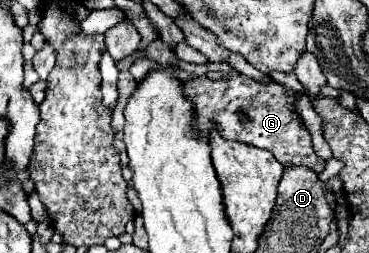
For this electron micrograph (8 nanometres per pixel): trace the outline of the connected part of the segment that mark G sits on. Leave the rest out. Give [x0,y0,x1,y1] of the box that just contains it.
[182,73,326,173]

